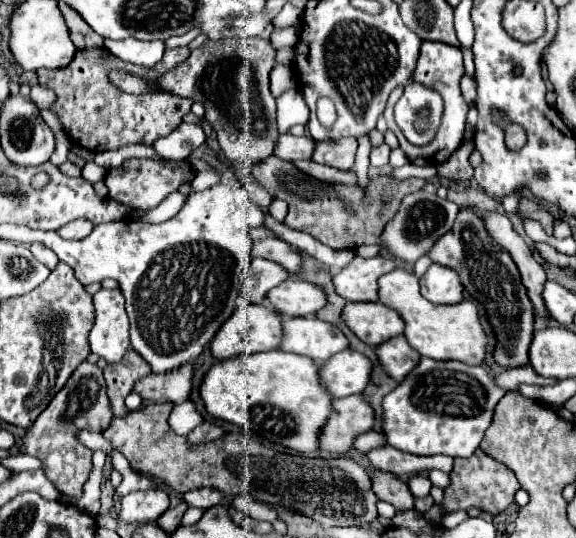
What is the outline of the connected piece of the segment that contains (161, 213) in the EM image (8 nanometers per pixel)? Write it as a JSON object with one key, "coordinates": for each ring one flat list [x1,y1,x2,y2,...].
{"coordinates":[[173,192,173,194,169,194,169,196,161,202,161,206,157,206,157,208,153,208,153,210,143,210,143,212,139,212,139,220,143,220,143,222,163,222,163,220,169,220,169,218,173,218,173,216,179,212,179,208,185,204,185,198,189,198,189,194]]}

